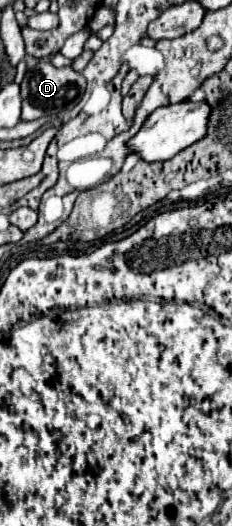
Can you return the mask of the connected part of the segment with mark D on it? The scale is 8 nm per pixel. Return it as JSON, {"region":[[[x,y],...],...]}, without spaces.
{"region":[[[47,58],[39,60],[35,68],[27,70],[21,82],[21,98],[23,98],[23,114],[21,120],[37,120],[41,116],[59,114],[61,110],[75,108],[77,102],[83,98],[85,92],[85,78],[83,74],[75,72],[71,66],[55,68]]]}

